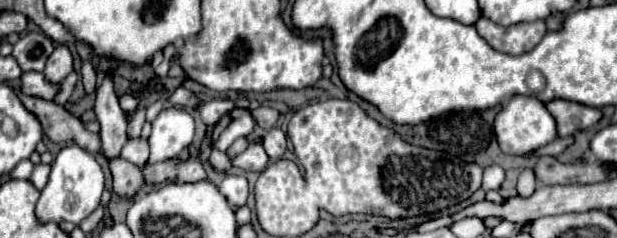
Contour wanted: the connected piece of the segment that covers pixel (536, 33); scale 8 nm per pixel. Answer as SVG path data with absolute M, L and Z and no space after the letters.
M485 16L475 22L475 28L491 48L505 54L523 54L533 50L533 46L537 46L547 32L545 22L523 22L505 28Z

